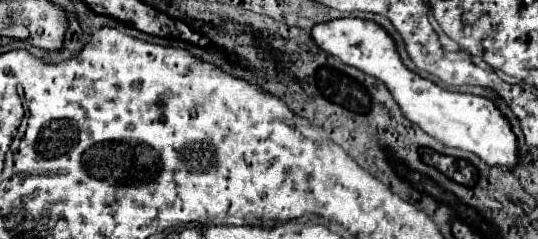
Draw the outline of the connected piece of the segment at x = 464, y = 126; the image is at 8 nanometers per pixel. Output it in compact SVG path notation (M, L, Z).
M332 19L326 23L314 25L310 35L322 51L382 81L386 89L392 93L398 107L402 109L402 115L410 123L426 131L430 137L434 137L436 141L444 143L446 147L472 151L486 165L504 165L512 169L518 163L516 135L512 133L510 123L504 119L504 115L498 111L498 107L490 99L442 89L436 83L422 79L420 75L406 69L404 63L400 61L400 55L396 51L392 37L374 21Z

